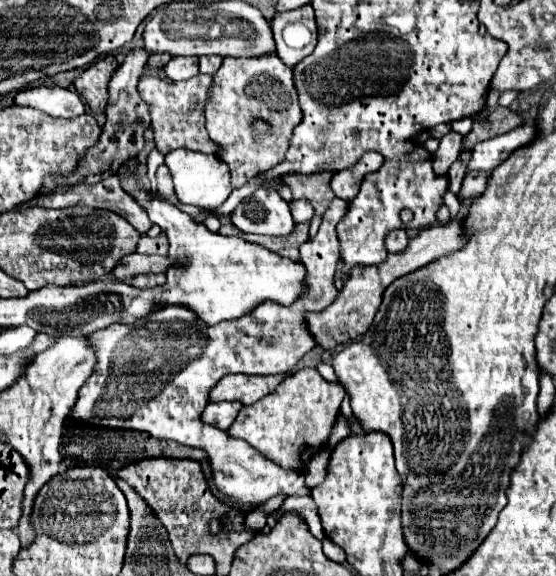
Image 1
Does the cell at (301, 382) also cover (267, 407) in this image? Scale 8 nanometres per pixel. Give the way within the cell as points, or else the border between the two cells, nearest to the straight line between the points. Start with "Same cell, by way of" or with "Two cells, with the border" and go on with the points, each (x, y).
Same cell, by way of (286, 398)

